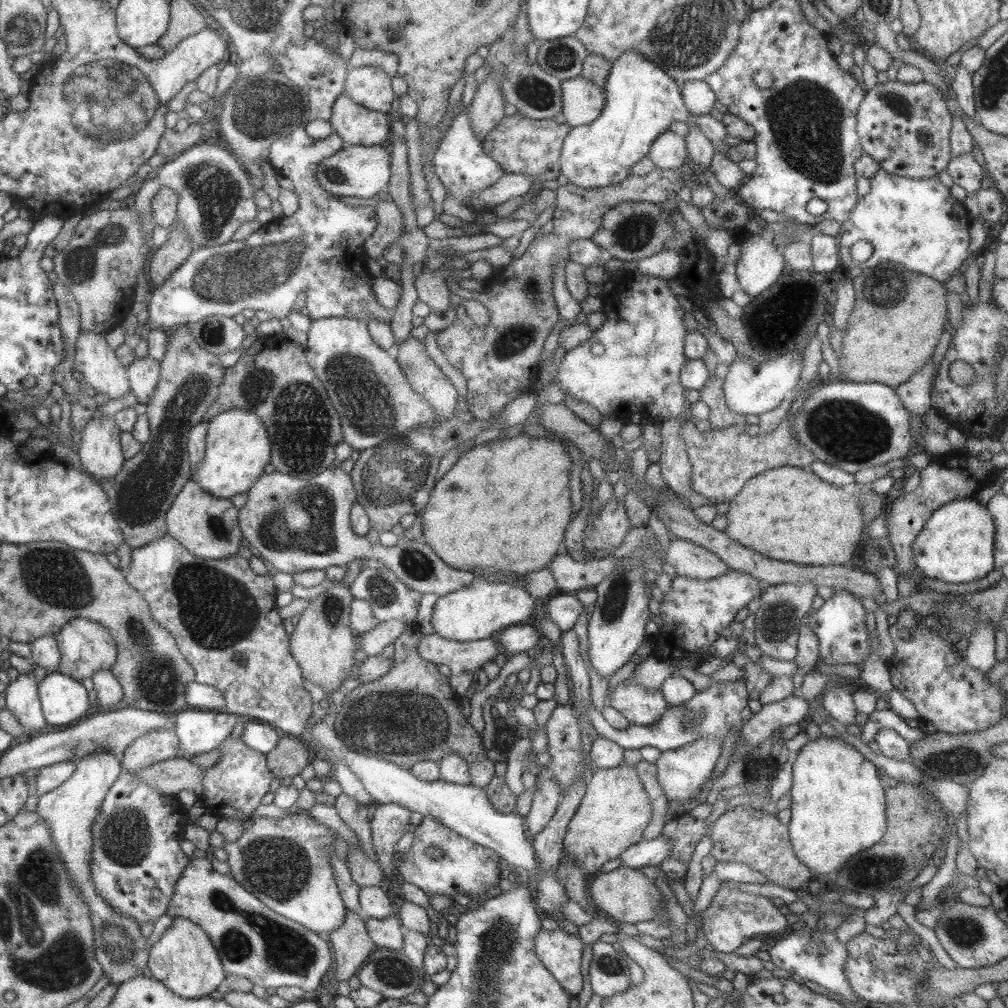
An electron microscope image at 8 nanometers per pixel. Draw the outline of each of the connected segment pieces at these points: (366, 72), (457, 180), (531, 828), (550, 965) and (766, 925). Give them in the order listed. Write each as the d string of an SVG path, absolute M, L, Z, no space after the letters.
M374 66L348 67L343 94L369 110L388 115L392 114L391 102L396 97L390 76Z
M469 109L459 111L449 123L442 139L438 142L431 158L434 164L433 170L439 179L440 184L453 196L453 200L462 202L469 210L477 213L479 211L491 211L493 208L470 208L468 200L477 196L481 190L495 184L500 176L506 172L485 152L482 151L480 140L475 134L469 118Z
M543 767L536 776L536 782L538 782L539 789L533 795L529 812L523 818L525 820L525 836L530 840L545 828L563 795L558 791L556 782L550 778L550 772L546 767Z
M543 930L535 936L534 951L543 966L568 994L576 996L581 992L581 950L584 944L579 936L571 936L567 932Z
M722 886L717 888L711 903L701 914L702 931L704 936L716 951L733 953L743 942L755 937L765 937L768 934L788 931L785 915L771 903L769 898L761 895L753 896L737 889Z

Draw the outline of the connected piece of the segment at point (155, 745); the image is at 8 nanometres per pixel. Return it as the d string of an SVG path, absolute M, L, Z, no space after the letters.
M169 728L152 730L136 738L123 751L120 758L123 771L141 770L149 766L178 756L179 741L176 732Z

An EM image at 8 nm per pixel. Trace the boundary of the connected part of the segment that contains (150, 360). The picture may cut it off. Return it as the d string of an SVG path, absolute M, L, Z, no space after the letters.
M149 355L134 357L133 362L126 366L126 374L129 389L137 398L137 403L146 405L160 378L160 362Z

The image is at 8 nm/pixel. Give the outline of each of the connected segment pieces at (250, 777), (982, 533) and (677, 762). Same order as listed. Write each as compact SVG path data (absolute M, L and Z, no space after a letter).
M229 734L224 740L223 746L221 757L204 770L202 793L198 800L202 802L204 811L213 814L218 820L222 818L237 818L237 820L244 821L252 816L251 814L255 807L259 805L259 800L268 792L269 782L271 782L273 776L270 770L267 770L266 755L249 748L240 738L232 738Z
M974 496L955 499L935 510L912 542L916 575L947 584L965 584L993 570L995 526L987 507Z
M699 739L693 742L687 743L679 748L674 748L673 750L660 751L659 758L654 762L656 766L656 776L659 786L662 788L664 795L667 799L673 799L680 801L686 799L687 797L697 796L705 784L705 780L709 778L711 772L713 771L713 766L715 766L715 760L721 752L720 744L714 743L711 739Z

